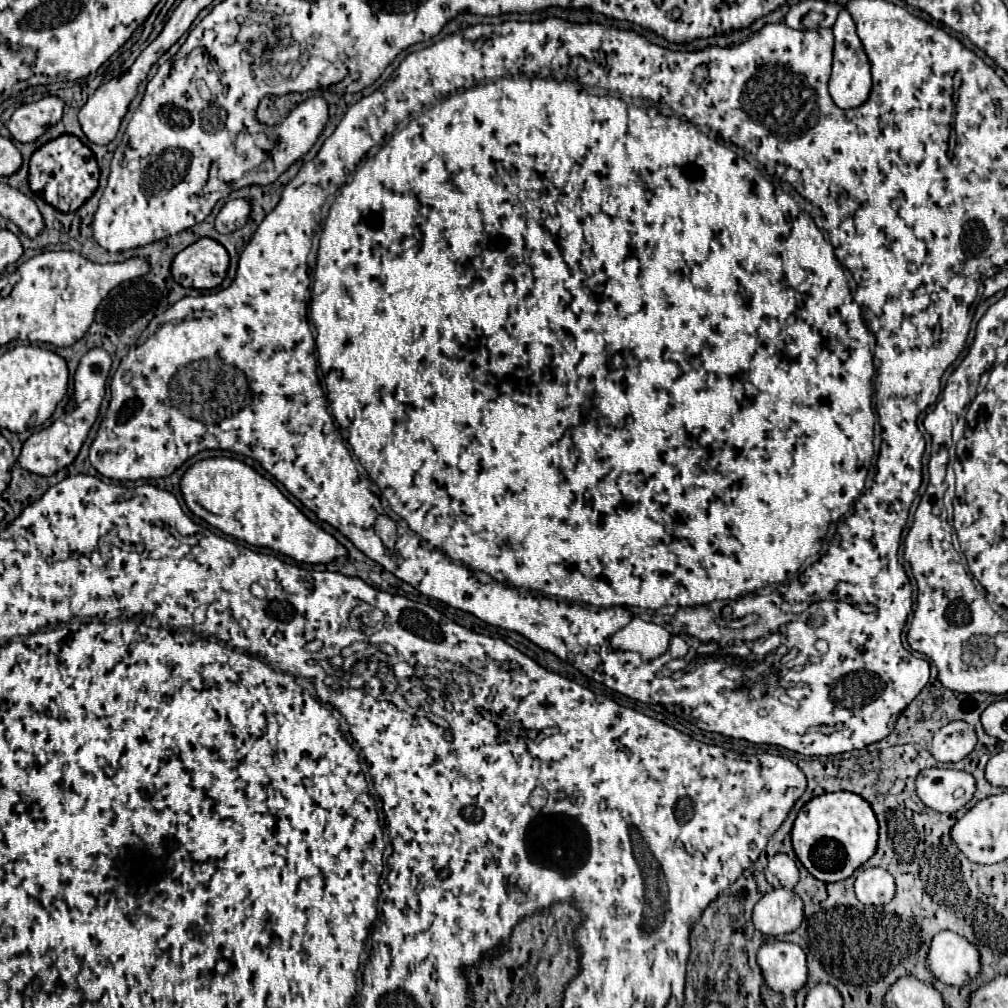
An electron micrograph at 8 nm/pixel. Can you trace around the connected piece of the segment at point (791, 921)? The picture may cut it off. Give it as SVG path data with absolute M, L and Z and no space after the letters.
M776 888L758 900L752 920L766 936L790 934L798 930L804 920L804 902L796 892Z

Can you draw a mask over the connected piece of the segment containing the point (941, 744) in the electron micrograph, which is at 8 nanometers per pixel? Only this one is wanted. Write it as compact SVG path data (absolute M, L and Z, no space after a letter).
M950 722L932 740L930 754L938 762L960 762L976 746L976 734L966 722Z

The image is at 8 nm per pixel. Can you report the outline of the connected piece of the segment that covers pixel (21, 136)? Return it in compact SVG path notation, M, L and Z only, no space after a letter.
M46 96L38 102L20 106L6 122L6 128L14 140L34 142L62 118L62 110L64 102L58 96Z

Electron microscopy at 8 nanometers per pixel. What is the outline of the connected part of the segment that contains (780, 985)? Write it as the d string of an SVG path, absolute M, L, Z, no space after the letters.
M766 942L758 952L758 966L766 984L784 994L796 994L808 980L806 952L792 942Z

